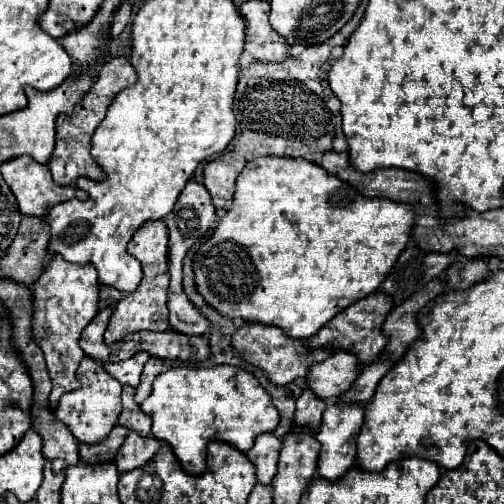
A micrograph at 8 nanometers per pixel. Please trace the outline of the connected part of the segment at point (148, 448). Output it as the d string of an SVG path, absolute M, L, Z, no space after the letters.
M130 432L122 444L122 448L116 454L116 466L118 472L128 472L134 470L142 464L146 464L162 446L162 442L158 438L152 436L140 436L138 432Z

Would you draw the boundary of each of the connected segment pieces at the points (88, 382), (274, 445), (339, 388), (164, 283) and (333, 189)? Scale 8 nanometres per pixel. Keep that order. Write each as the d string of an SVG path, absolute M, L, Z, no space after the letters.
M90 356L82 358L76 370L76 376L82 382L82 386L74 392L66 392L60 398L58 408L56 408L56 418L64 422L80 442L96 444L98 440L104 440L110 434L110 430L116 426L118 412L120 412L122 384L118 384L118 380L114 380L114 376L110 376L104 370L104 366Z
M264 432L264 434L260 434L256 438L254 446L246 452L246 456L256 466L258 482L262 482L262 484L270 484L272 482L272 478L276 474L276 466L278 466L280 446L282 446L282 442L272 432Z
M336 350L324 362L314 364L314 368L306 376L306 384L316 392L316 396L332 400L348 392L358 374L360 370L356 356L348 350Z
M150 220L142 224L128 244L128 252L140 260L144 268L144 278L140 286L126 294L116 306L110 316L110 324L106 328L104 340L106 344L122 340L126 334L140 332L140 330L154 330L162 332L168 328L168 228L164 220Z
M262 156L244 166L236 182L234 204L218 222L196 258L198 292L228 318L244 318L282 328L290 338L310 338L338 312L380 288L398 256L404 252L414 210L410 204L362 198L346 182L306 158Z

